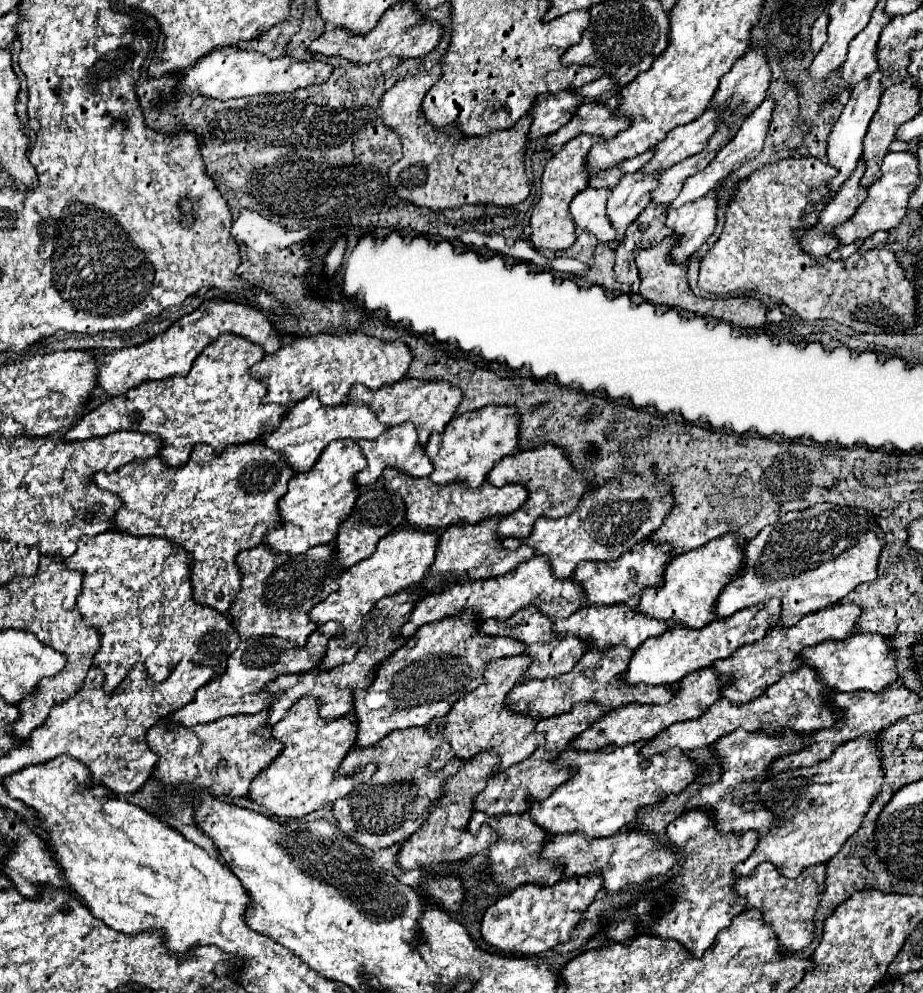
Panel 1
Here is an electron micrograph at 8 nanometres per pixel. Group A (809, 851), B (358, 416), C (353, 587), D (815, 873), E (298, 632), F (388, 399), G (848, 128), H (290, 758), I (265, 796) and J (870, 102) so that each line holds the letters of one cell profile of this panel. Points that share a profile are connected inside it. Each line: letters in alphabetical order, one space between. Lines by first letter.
A
B
C
D
E
F
G J
H I

